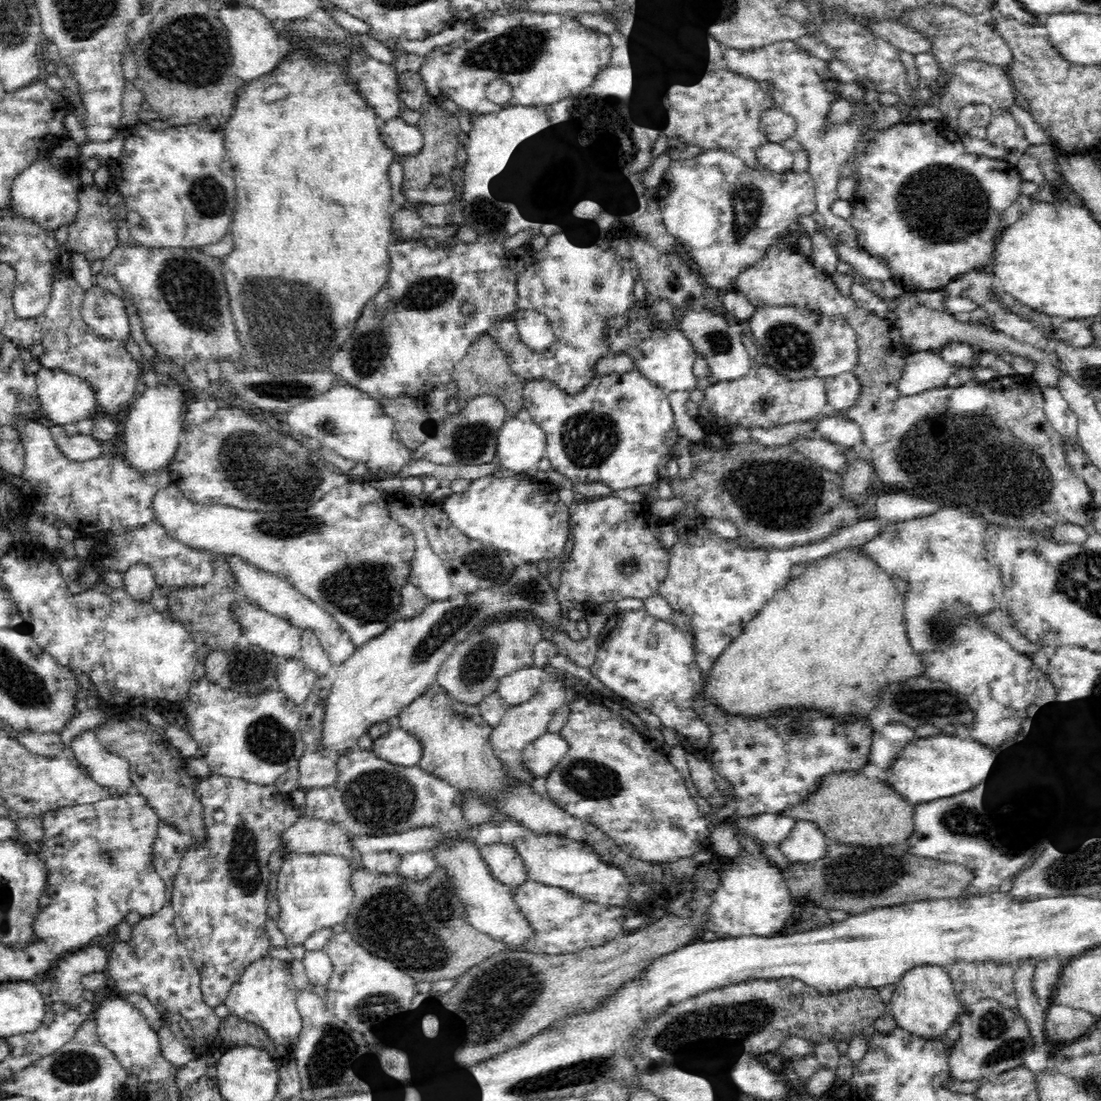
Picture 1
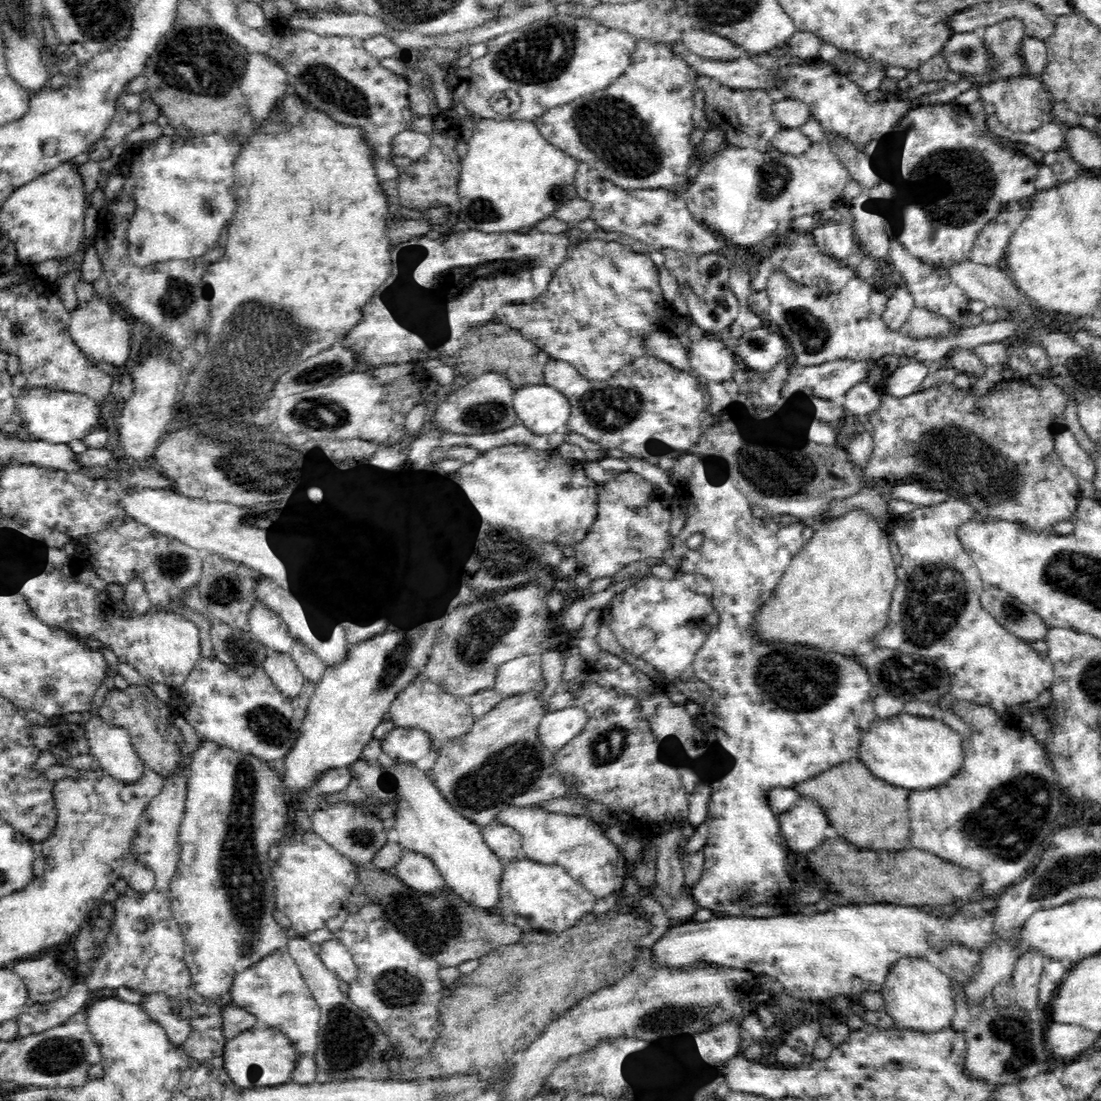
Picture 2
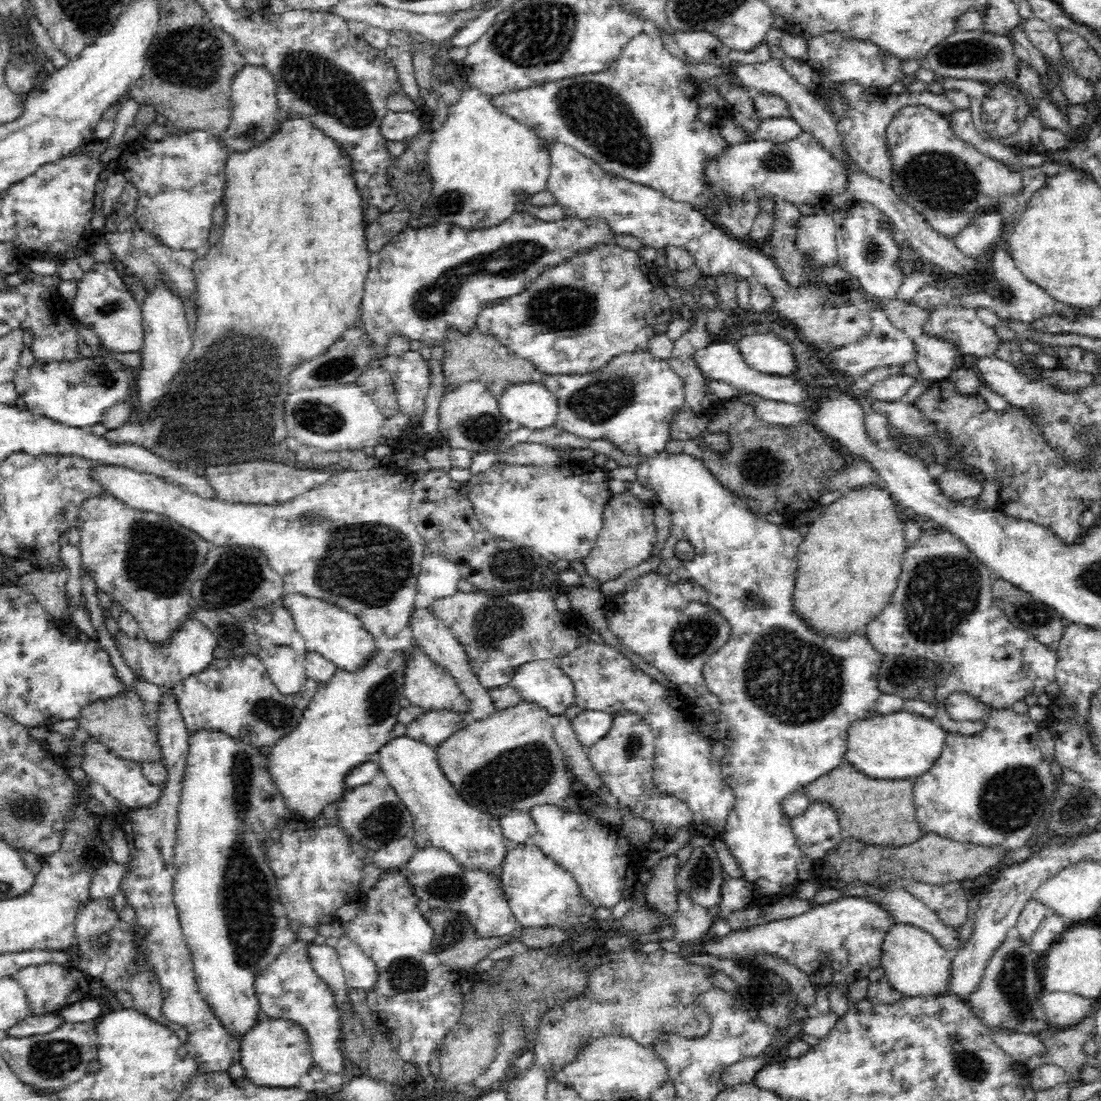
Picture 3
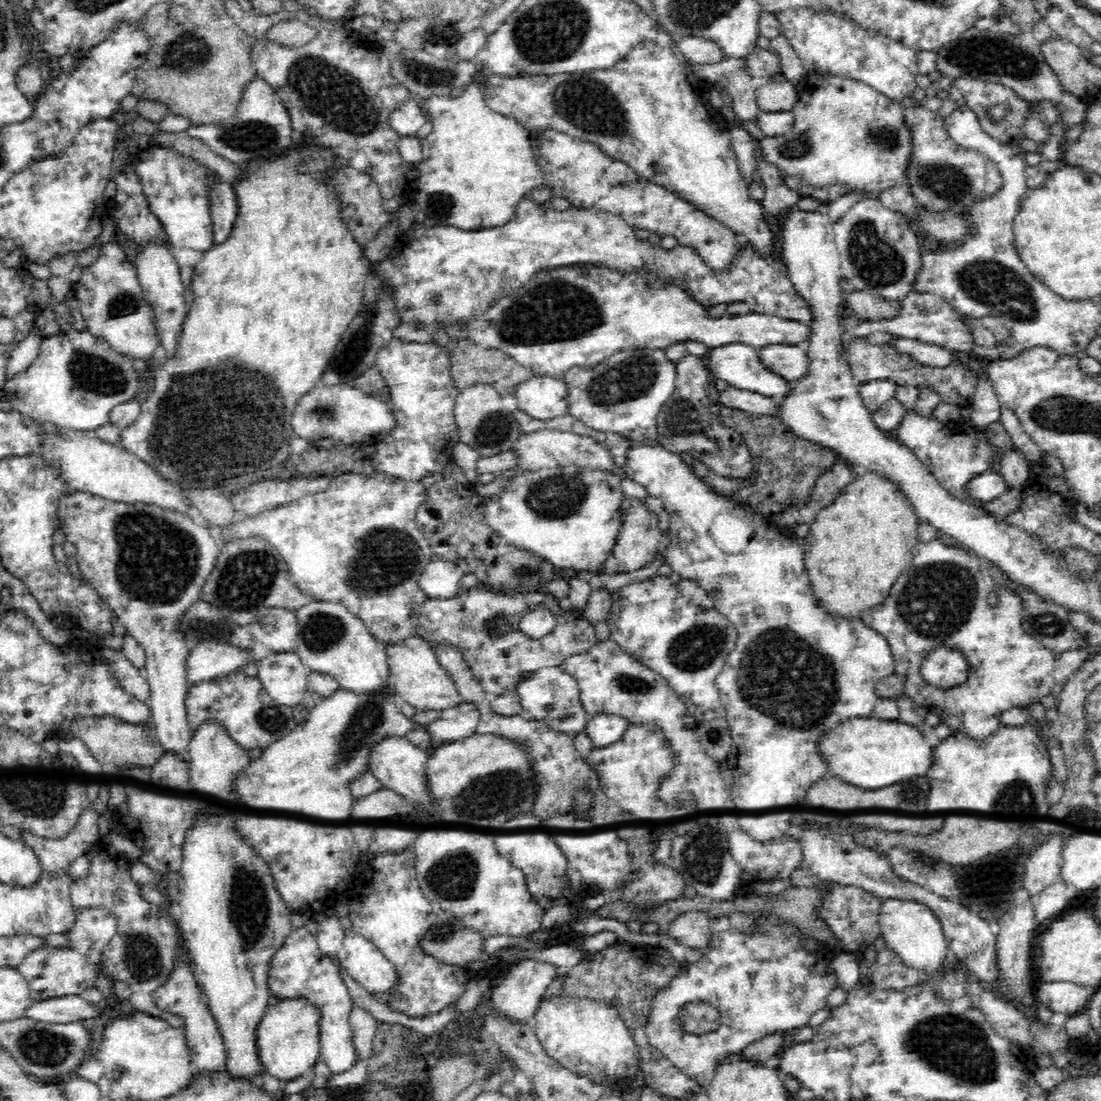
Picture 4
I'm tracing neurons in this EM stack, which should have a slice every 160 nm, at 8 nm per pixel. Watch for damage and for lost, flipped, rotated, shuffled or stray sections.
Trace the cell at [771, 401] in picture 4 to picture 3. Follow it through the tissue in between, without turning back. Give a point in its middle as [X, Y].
[773, 412]

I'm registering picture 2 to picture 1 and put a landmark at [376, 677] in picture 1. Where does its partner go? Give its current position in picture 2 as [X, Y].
[362, 681]

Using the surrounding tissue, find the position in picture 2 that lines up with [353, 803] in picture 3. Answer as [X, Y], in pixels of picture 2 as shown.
[343, 808]

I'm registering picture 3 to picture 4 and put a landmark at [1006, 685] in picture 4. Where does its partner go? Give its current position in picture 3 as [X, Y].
[1006, 674]

